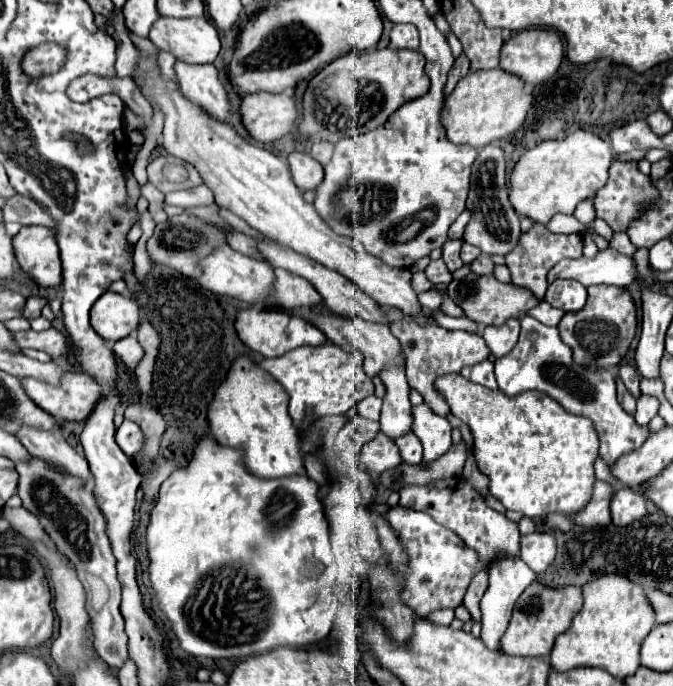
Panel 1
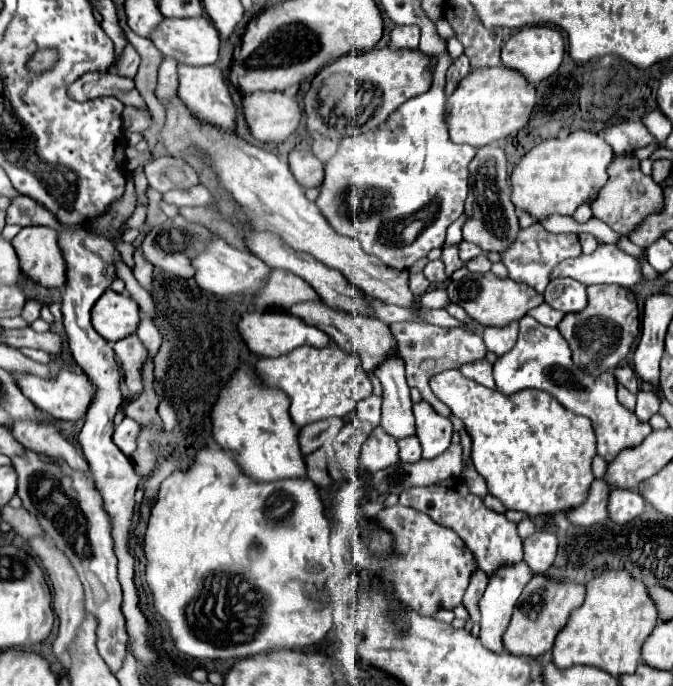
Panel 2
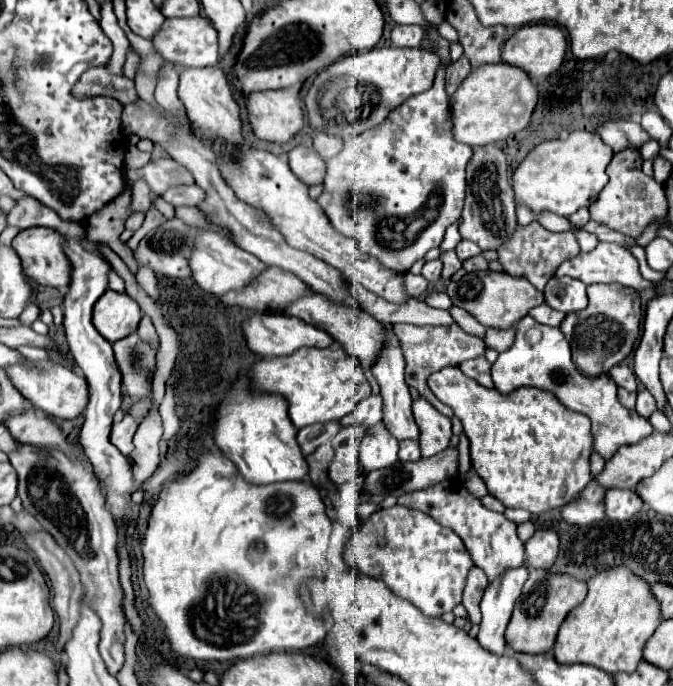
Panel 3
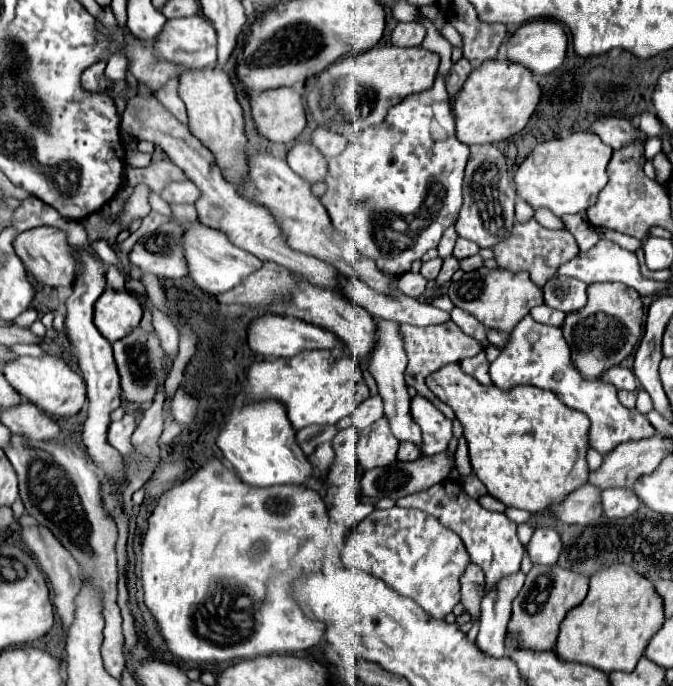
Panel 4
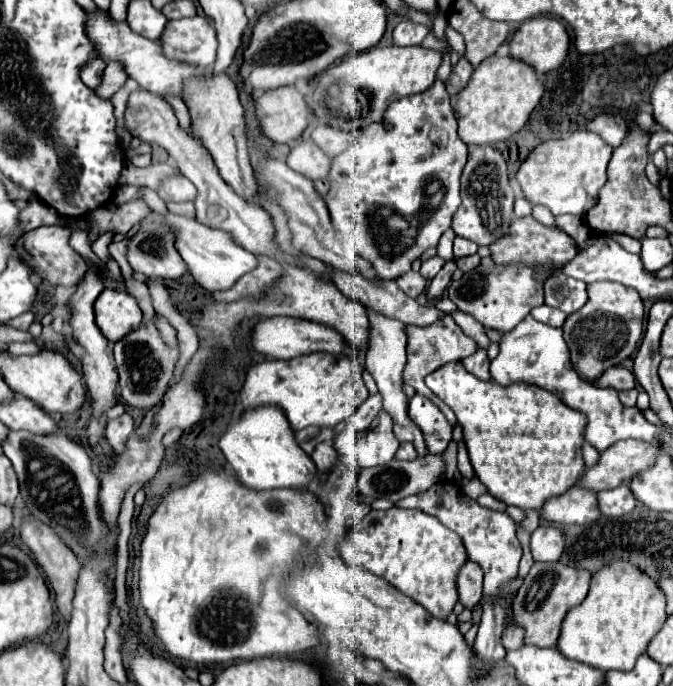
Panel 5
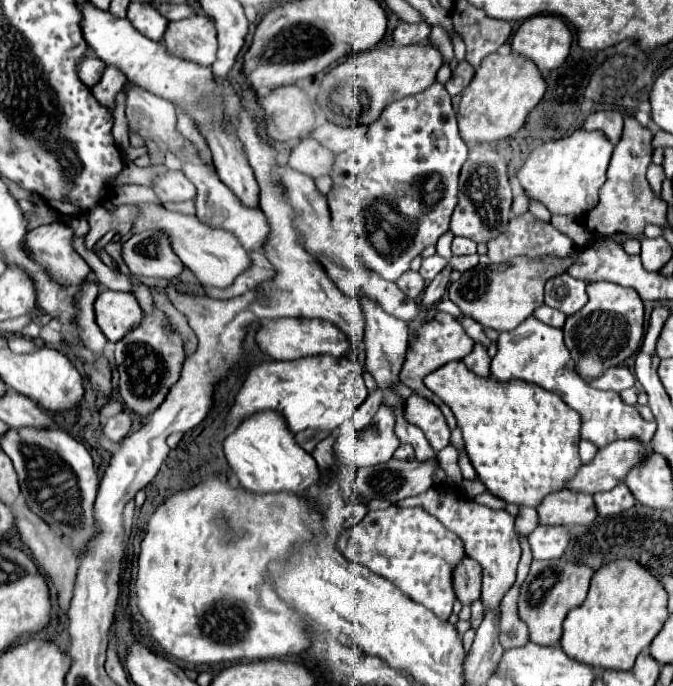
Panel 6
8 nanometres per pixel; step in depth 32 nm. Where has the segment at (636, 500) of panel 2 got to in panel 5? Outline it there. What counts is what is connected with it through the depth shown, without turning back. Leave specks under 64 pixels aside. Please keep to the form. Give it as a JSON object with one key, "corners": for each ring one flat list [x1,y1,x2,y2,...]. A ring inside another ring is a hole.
{"corners":[[618,486,618,488,612,488,612,490,598,492,598,506,600,506,600,512,604,516,628,514,630,510,634,510,636,504,638,502,636,502,636,498,634,498,634,494,630,492,628,486]]}

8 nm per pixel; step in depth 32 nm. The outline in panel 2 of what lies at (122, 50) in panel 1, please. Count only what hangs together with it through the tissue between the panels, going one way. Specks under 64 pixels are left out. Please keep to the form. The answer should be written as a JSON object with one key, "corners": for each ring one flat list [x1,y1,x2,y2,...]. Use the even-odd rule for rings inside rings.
{"corners":[[128,44,126,50,124,50,124,54,122,54,122,58,120,58,118,74,120,74,120,76,130,76,130,78,134,78,138,66,140,66,140,56,138,56,138,52]]}

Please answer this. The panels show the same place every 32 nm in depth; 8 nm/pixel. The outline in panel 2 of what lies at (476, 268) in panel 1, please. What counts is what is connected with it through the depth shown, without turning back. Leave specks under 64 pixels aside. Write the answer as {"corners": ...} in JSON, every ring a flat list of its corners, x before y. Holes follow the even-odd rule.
{"corners":[[480,254,476,258,472,258,470,262,464,264,470,272,488,272,490,270,490,260,486,258,486,254]]}

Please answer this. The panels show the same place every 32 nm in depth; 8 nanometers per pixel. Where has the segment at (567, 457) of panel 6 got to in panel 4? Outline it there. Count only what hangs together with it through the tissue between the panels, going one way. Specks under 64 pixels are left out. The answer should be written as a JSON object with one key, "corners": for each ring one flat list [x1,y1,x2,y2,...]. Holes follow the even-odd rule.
{"corners":[[446,364,426,378,430,390,448,404,460,424,464,426,464,438,470,450,470,462,474,474,484,482,488,494,504,502,506,506,522,508,528,512,544,512,548,504,558,502,564,494,580,488,588,476,586,448,588,448,588,416,570,410,548,390,536,386,512,386,512,390,500,390,496,384,480,384,470,378,458,364]]}

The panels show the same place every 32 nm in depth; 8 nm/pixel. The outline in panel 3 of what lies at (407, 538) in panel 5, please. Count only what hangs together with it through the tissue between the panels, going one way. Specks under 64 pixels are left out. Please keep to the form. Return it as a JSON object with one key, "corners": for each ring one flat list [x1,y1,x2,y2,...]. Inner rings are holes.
{"corners":[[396,504,388,510,374,512,370,518,366,518,360,524,360,528,354,532,354,536,346,544,346,564,360,570,362,574,370,574,378,580,384,580,386,586,392,588,394,594,414,602,424,614,432,618,440,618,442,614,452,612,456,604,460,604,464,578,474,562,464,542,458,538,458,534,444,528,432,516,420,510,412,510,412,508,404,508]]}

